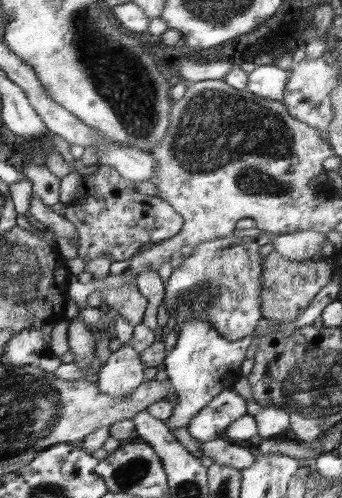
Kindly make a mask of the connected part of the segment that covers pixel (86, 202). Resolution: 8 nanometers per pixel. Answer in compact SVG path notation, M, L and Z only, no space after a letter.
M99 165L96 172L81 176L78 188L66 201L65 218L78 232L78 255L85 262L94 258L126 261L145 244L172 239L184 224L183 216L169 202L141 194L130 179L108 165Z

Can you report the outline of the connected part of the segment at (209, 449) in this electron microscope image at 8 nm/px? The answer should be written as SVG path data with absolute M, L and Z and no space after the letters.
M222 438L210 442L199 442L199 449L203 456L212 458L214 463L231 466L241 471L249 467L255 461L256 456L251 453L248 446L242 447Z

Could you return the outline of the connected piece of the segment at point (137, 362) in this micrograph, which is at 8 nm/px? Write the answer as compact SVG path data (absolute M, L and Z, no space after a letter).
M130 344L122 345L111 352L106 363L101 366L96 384L101 392L112 398L126 397L146 381L146 367L142 362L141 353Z

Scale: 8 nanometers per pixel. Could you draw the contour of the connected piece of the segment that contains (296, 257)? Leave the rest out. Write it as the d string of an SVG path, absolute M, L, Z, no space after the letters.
M299 230L271 236L270 244L288 261L306 261L319 257L318 251L324 247L325 239L319 232Z

